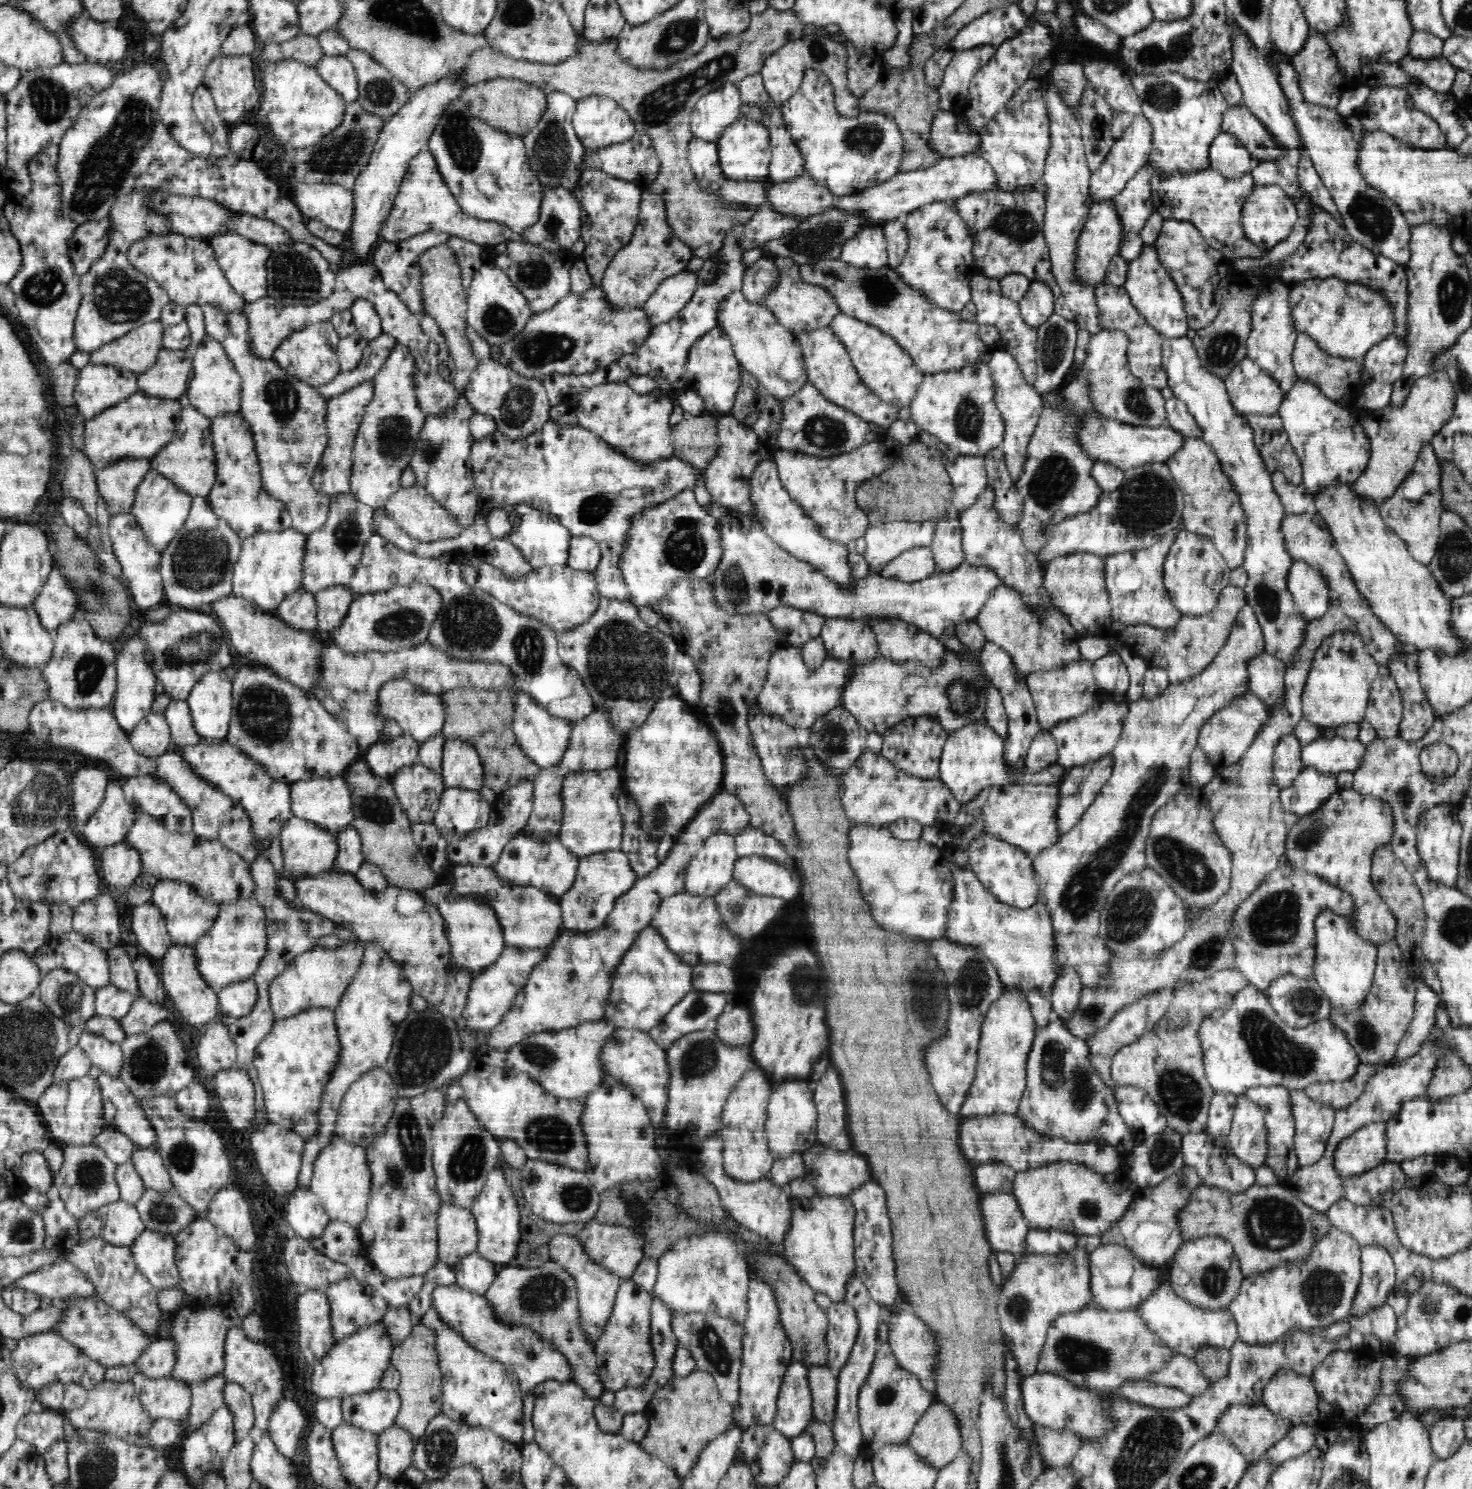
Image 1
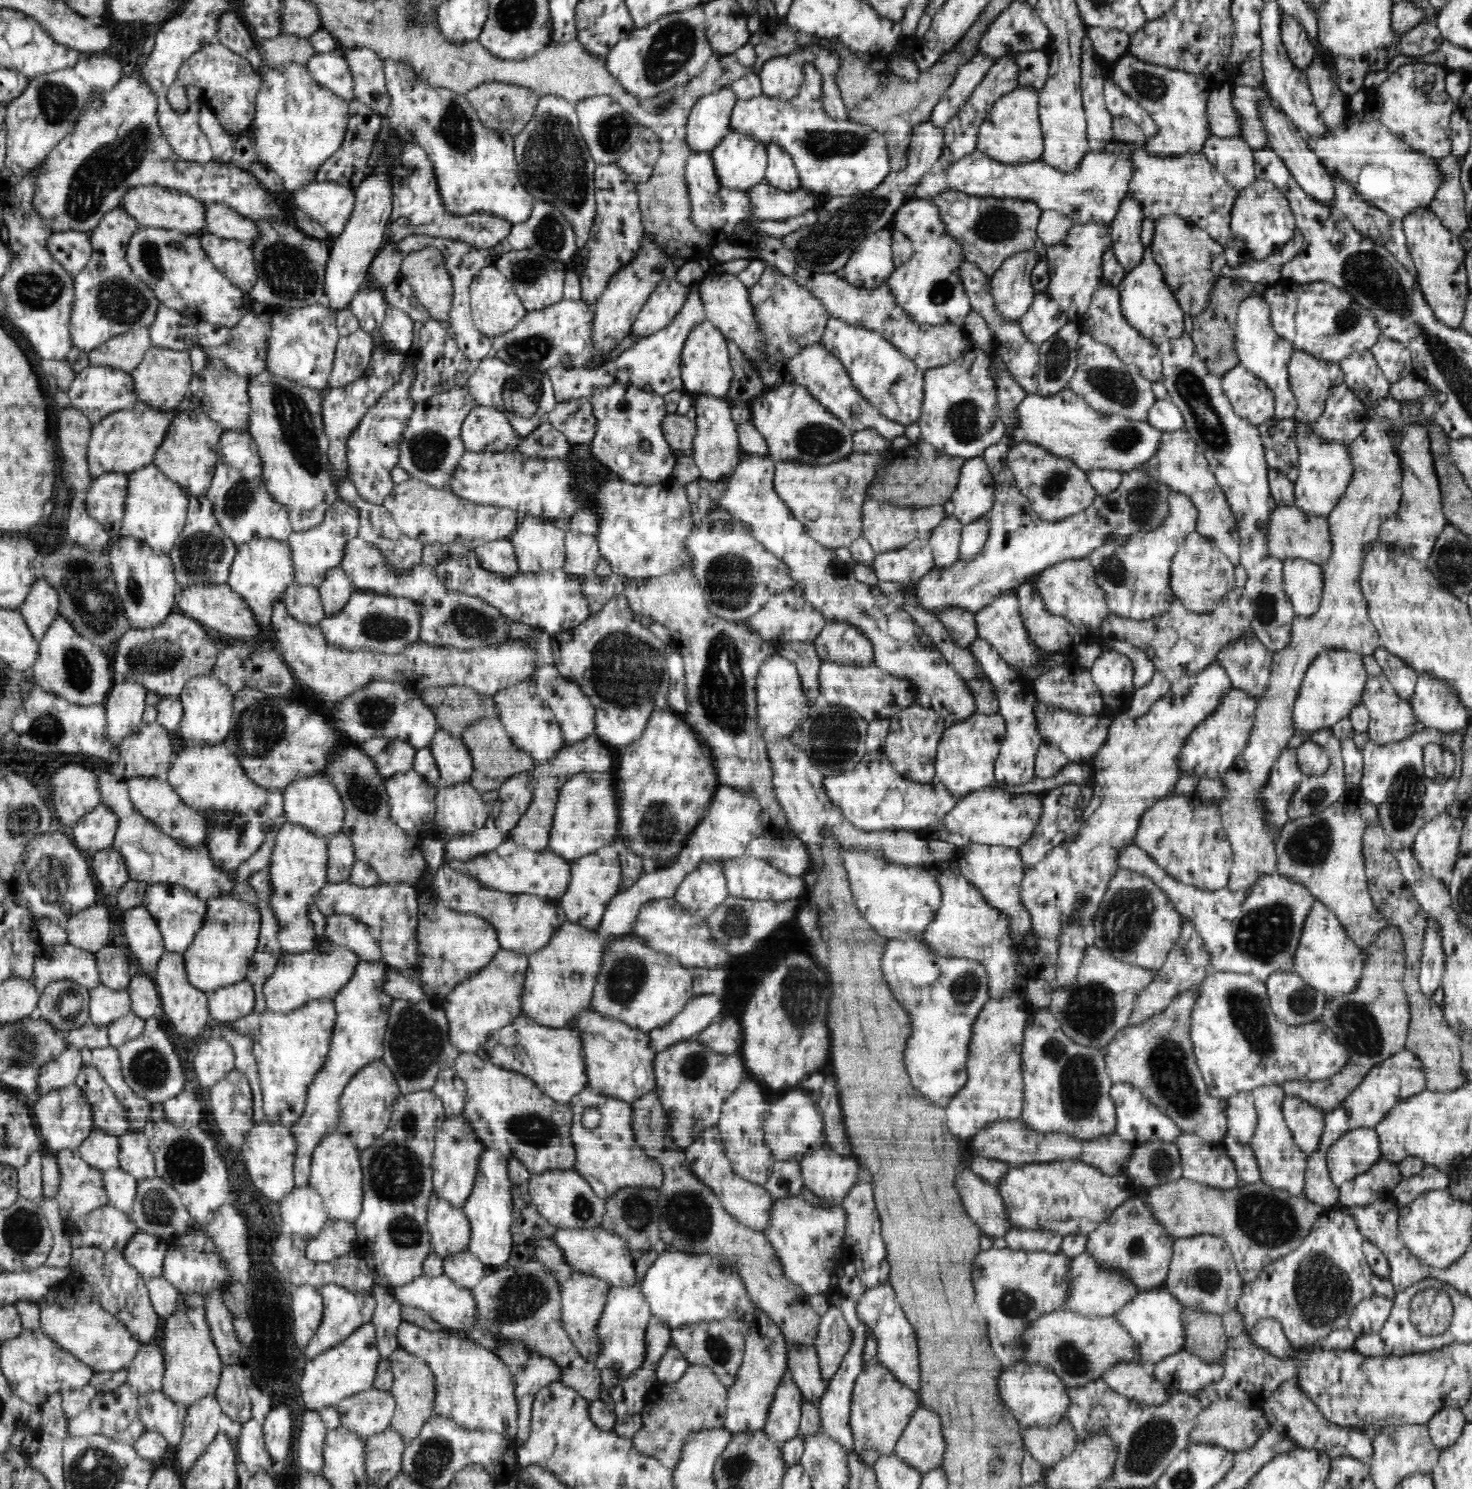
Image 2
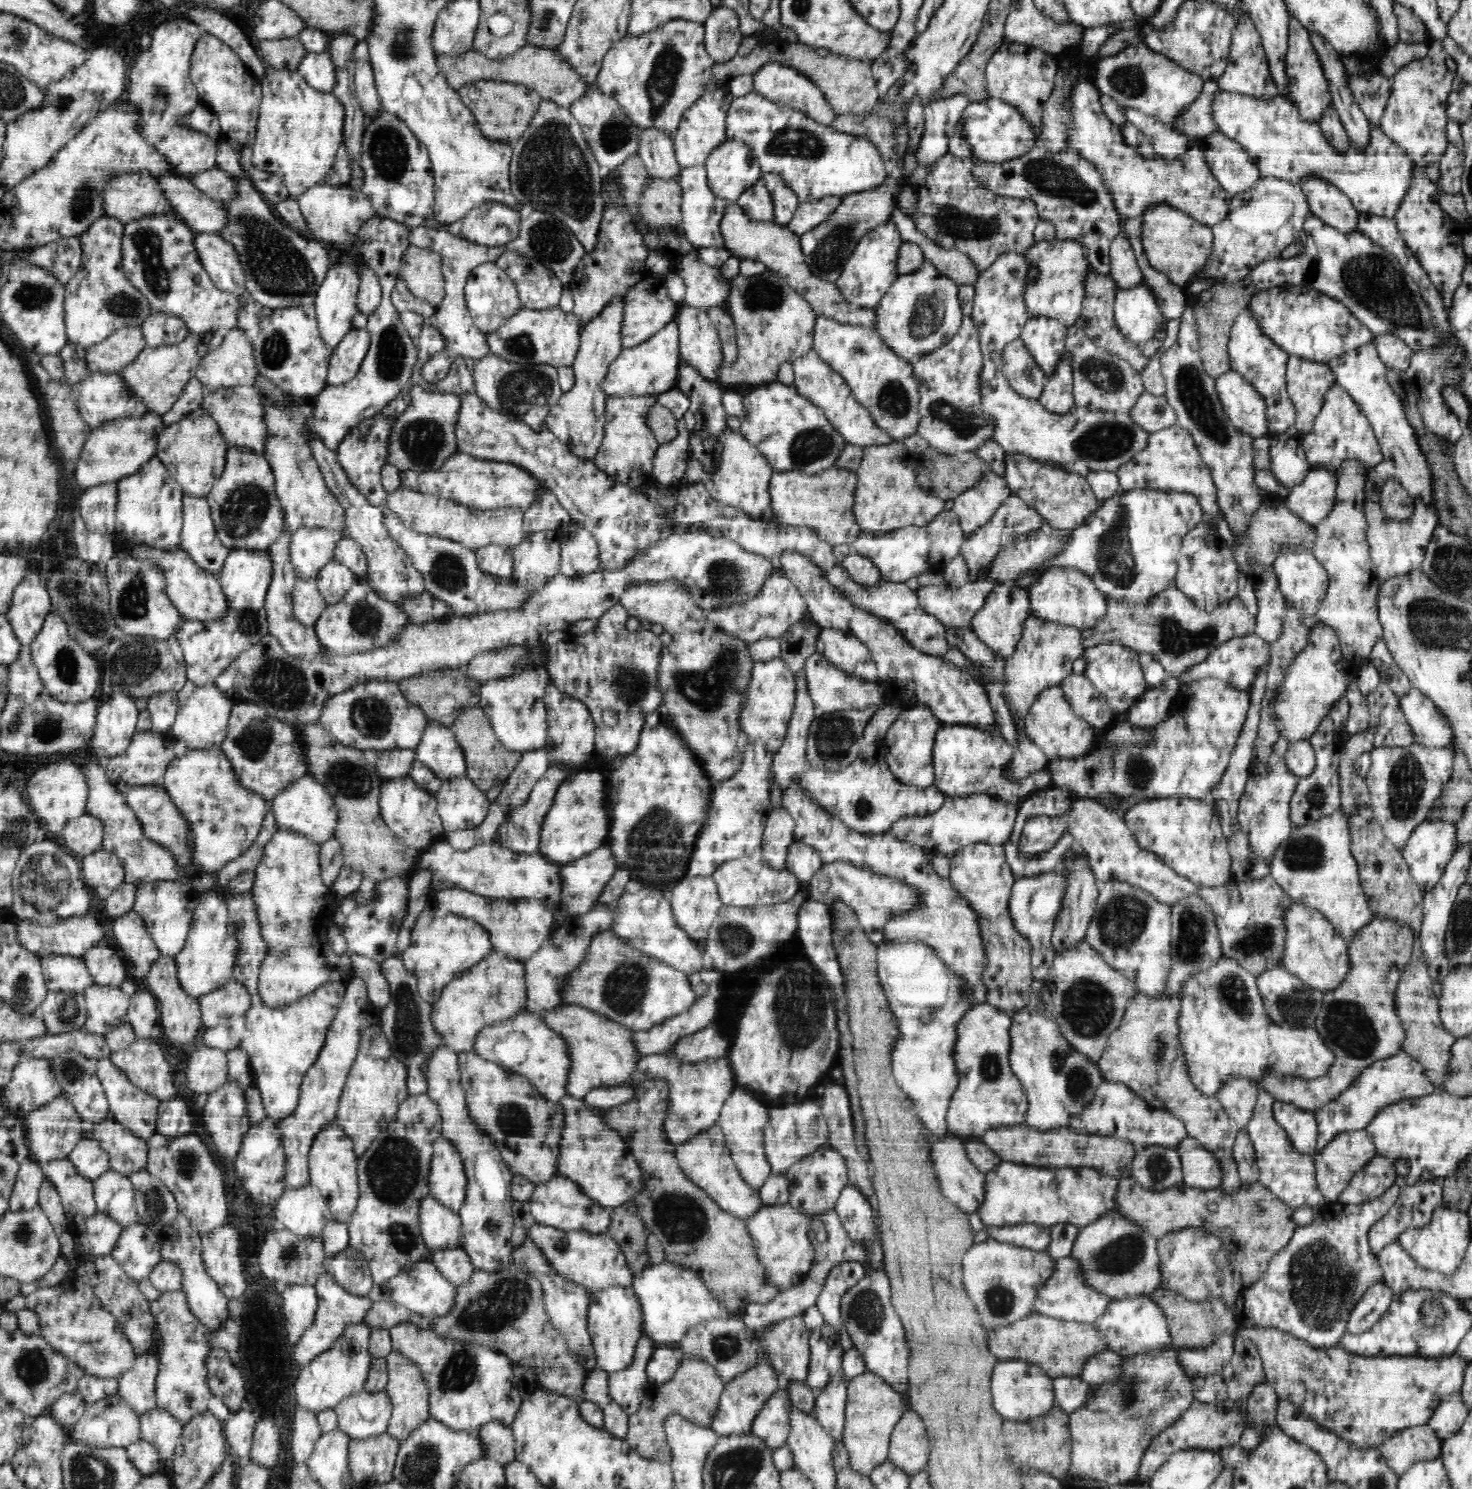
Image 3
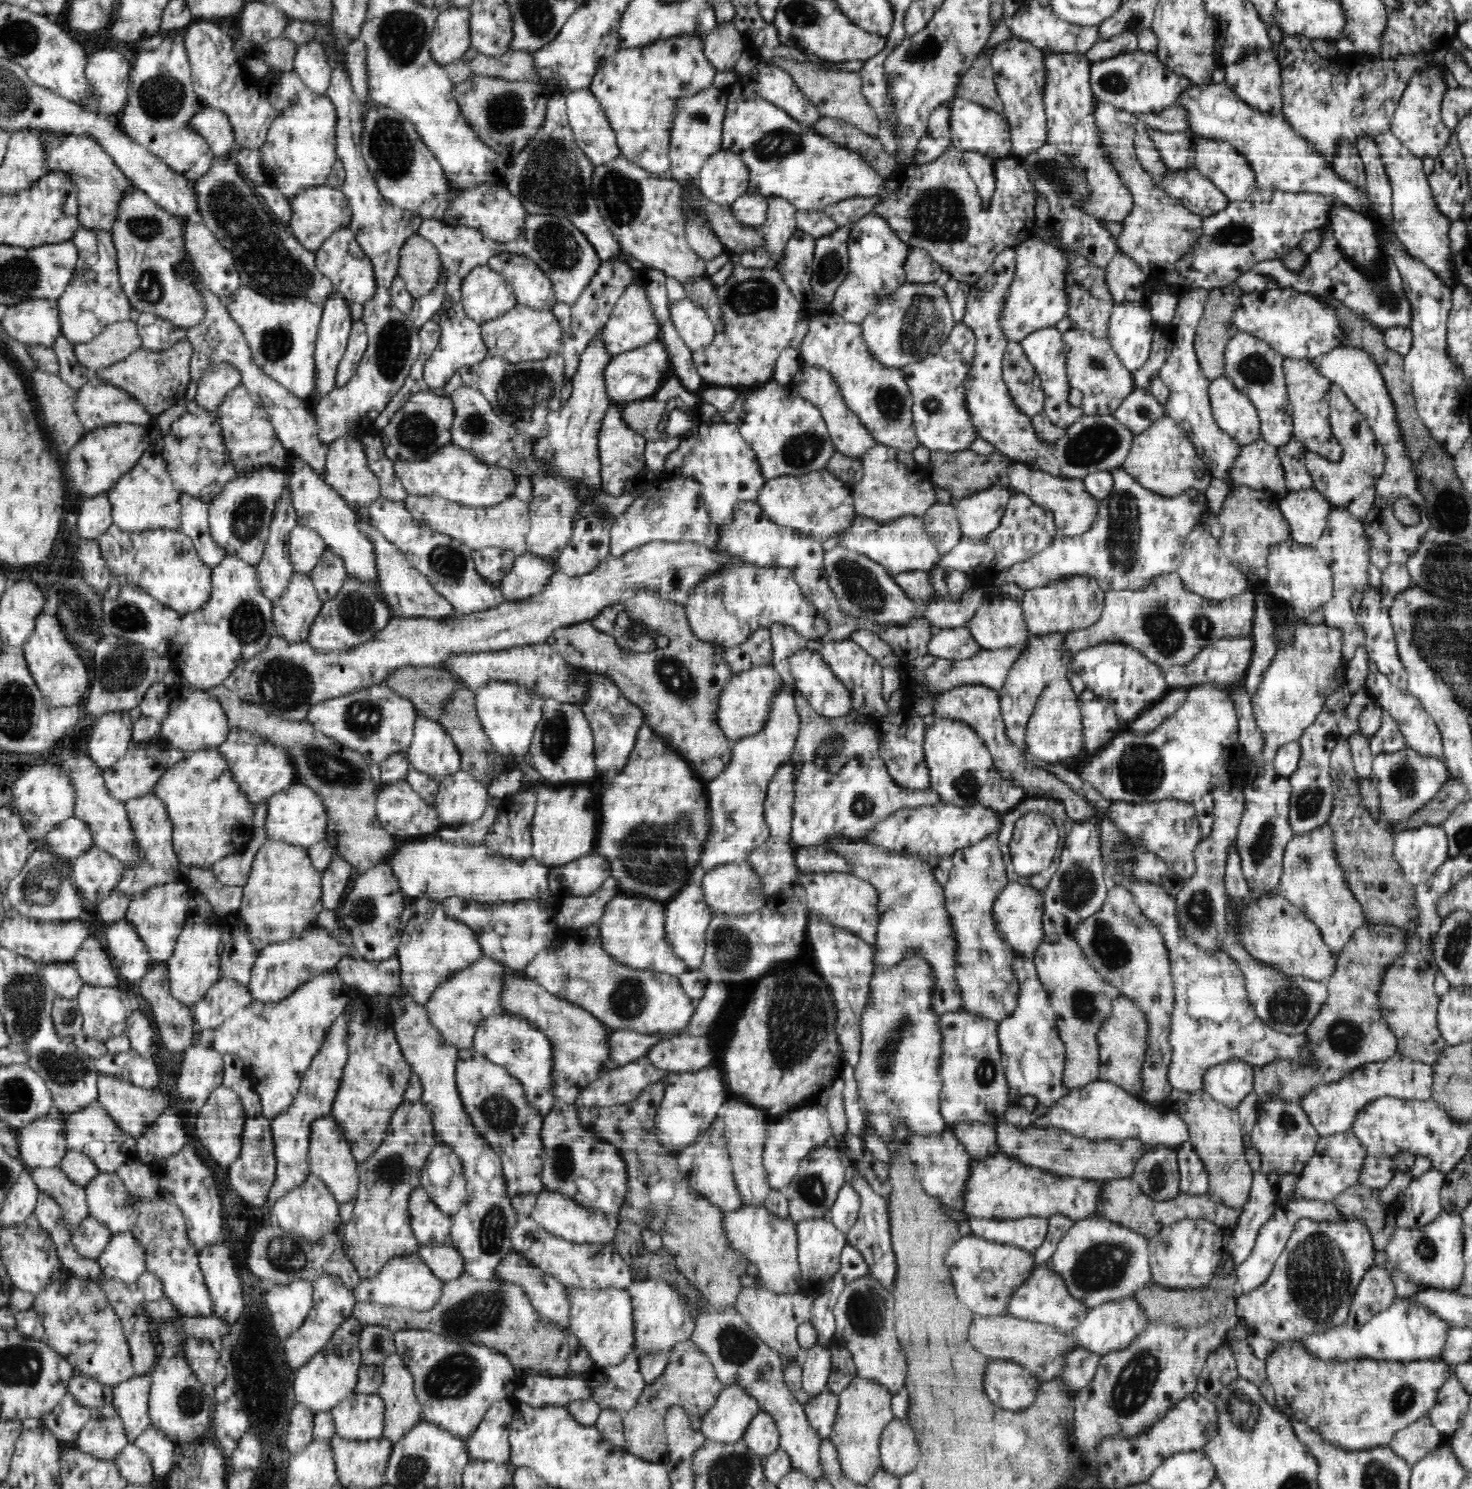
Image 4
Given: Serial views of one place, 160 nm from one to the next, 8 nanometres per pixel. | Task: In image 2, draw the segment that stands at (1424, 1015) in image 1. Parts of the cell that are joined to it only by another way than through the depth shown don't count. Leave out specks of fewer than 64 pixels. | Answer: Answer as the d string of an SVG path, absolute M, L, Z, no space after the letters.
M1429 920L1429 922L1419 968L1419 984L1422 994L1425 994L1426 998L1432 999L1436 990L1441 988L1445 963L1439 925L1434 920Z

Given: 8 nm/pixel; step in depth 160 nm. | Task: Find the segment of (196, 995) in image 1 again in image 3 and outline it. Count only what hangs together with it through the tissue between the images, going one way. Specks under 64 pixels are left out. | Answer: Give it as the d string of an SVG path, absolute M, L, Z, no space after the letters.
M161 955L153 963L150 973L147 975L146 984L148 984L150 992L156 997L158 1008L160 1008L164 1036L178 1045L196 1045L204 1029L199 999L191 997L179 986L178 970L174 957Z

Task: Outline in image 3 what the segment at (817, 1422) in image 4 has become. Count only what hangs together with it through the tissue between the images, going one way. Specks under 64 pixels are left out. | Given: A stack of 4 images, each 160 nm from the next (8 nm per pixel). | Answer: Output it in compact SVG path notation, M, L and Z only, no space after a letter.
M841 1372L832 1377L815 1402L813 1416L836 1441L843 1440L847 1397L848 1380Z

